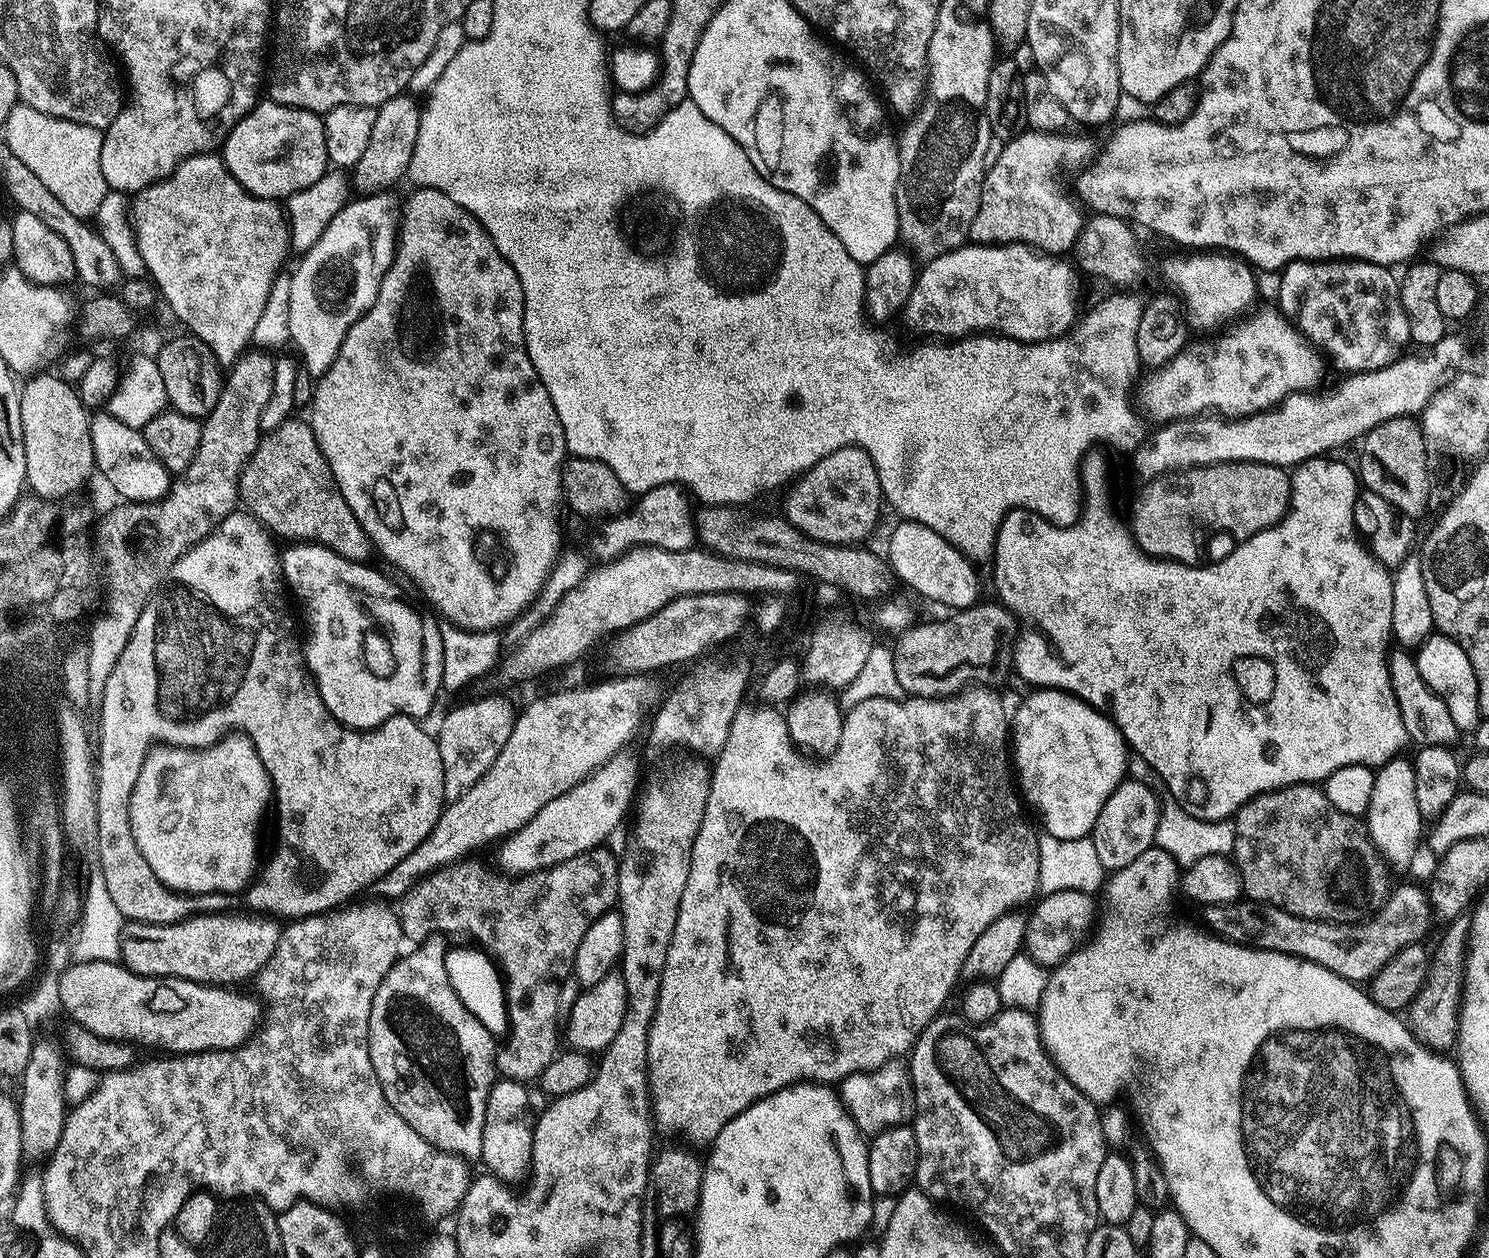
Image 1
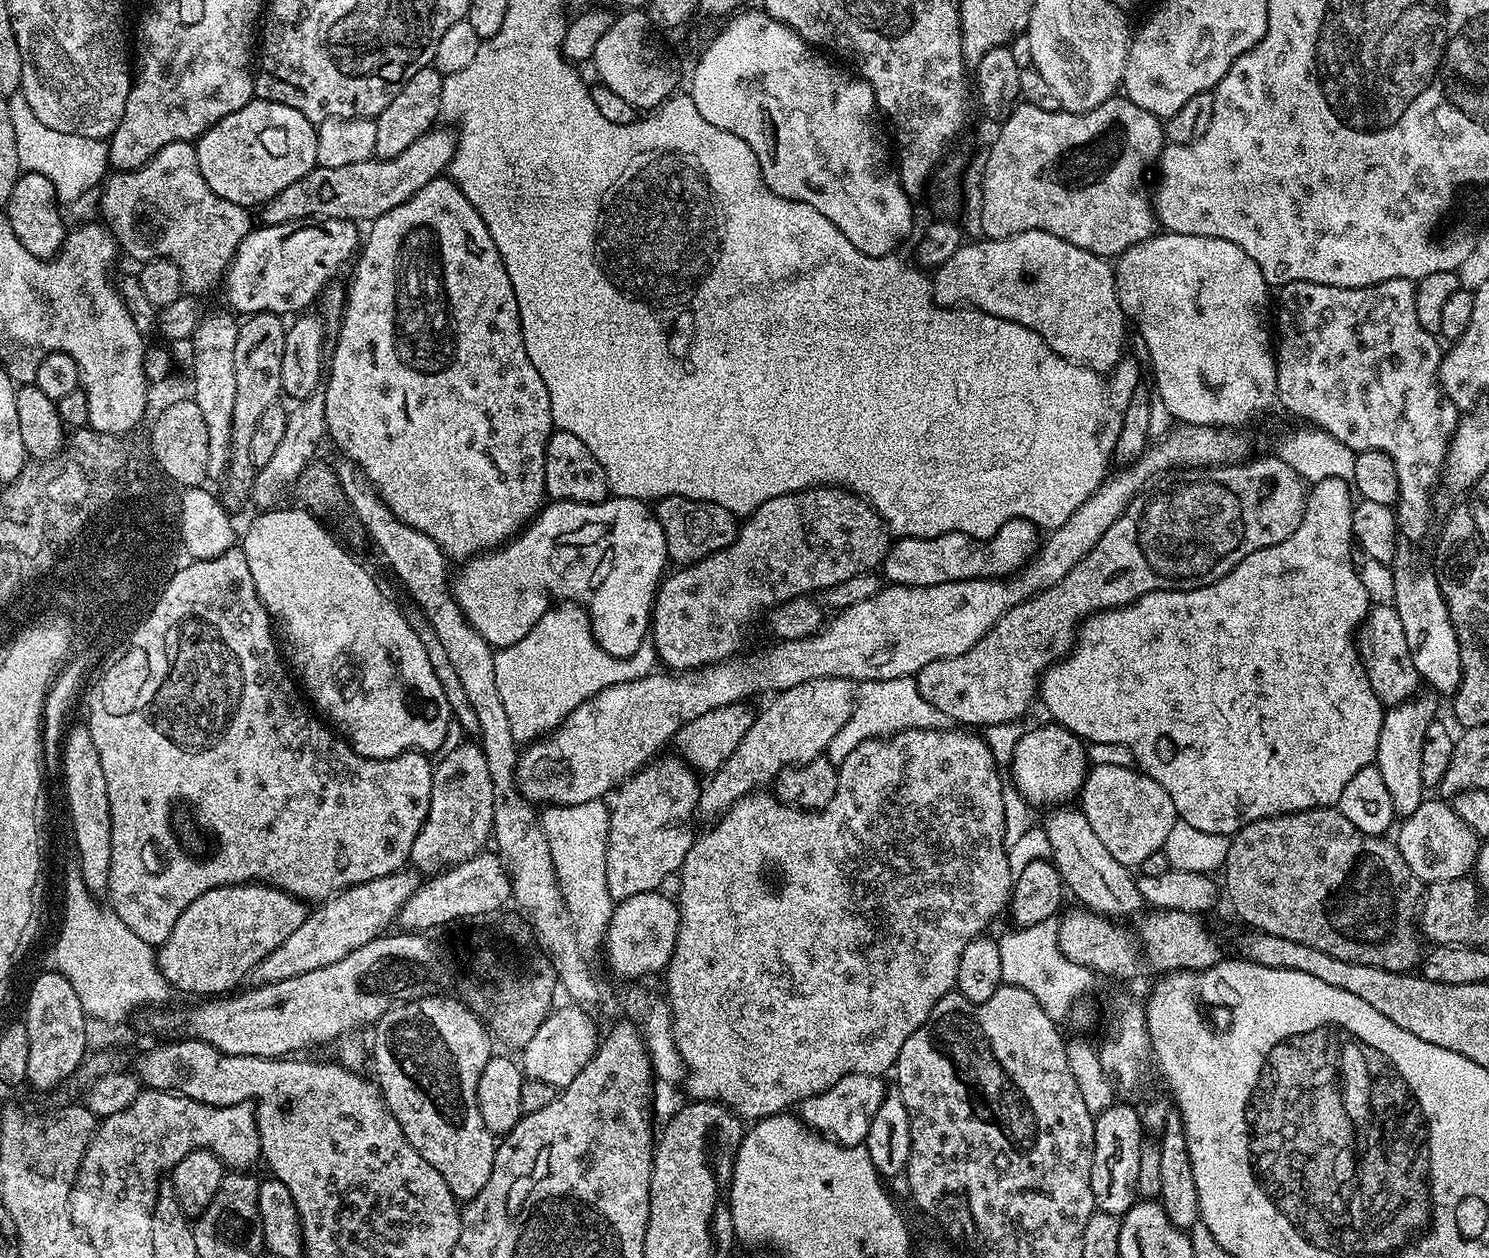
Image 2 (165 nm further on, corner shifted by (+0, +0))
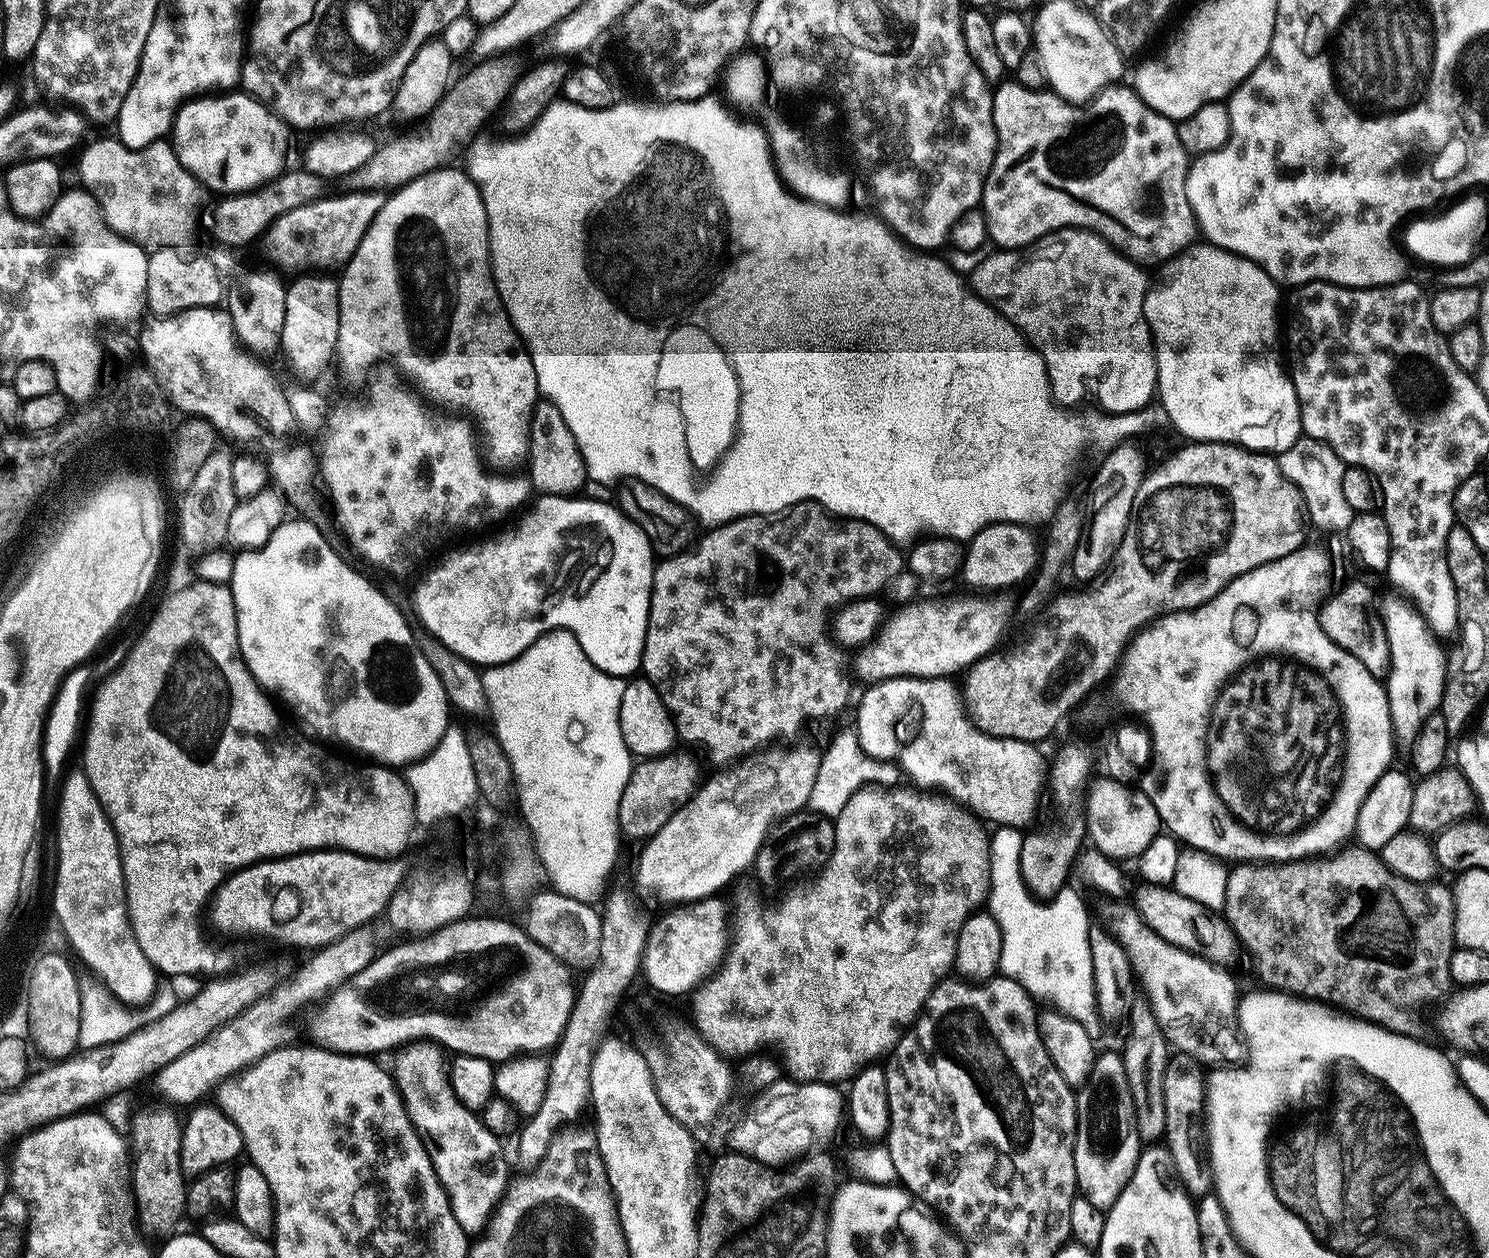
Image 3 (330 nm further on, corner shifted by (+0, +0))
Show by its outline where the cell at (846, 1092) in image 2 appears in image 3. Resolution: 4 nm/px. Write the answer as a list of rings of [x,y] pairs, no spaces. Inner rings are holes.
[[[777,1083],[767,1095],[760,1094],[753,1099],[756,1101],[752,1104],[752,1110],[732,1132],[731,1151],[740,1152],[769,1166],[787,1166],[811,1153],[813,1149],[823,1149],[824,1143],[839,1130],[840,1123],[845,1123],[846,1096],[843,1091],[839,1092],[836,1084],[784,1083]]]

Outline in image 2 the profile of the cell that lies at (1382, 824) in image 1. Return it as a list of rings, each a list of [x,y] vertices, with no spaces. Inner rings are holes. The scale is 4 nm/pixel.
[[[1432,694],[1424,695],[1417,695],[1385,711],[1374,761],[1377,770],[1382,774],[1382,782],[1386,782],[1390,802],[1400,818],[1412,815],[1426,799],[1426,789],[1422,782],[1422,742],[1426,738],[1426,726],[1434,720],[1435,716],[1432,715],[1436,712],[1437,697]]]

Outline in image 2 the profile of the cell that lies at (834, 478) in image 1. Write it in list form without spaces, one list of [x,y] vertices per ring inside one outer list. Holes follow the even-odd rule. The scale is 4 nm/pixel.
[[[821,486],[818,488],[803,488],[801,492],[782,494],[778,498],[770,498],[770,502],[762,502],[755,512],[751,513],[739,525],[736,540],[726,549],[718,550],[708,557],[702,558],[696,564],[685,564],[677,567],[676,573],[665,575],[656,589],[656,599],[652,602],[652,614],[650,617],[650,639],[656,647],[657,661],[665,669],[673,673],[691,672],[697,668],[707,668],[713,664],[719,664],[735,657],[741,651],[740,643],[744,640],[744,627],[751,622],[755,616],[771,613],[779,604],[793,600],[805,594],[820,594],[825,588],[838,586],[838,582],[846,582],[846,578],[854,578],[863,572],[879,569],[884,562],[884,556],[890,547],[890,533],[884,527],[884,520],[876,513],[863,496],[857,496],[855,492],[848,491],[843,486]]]

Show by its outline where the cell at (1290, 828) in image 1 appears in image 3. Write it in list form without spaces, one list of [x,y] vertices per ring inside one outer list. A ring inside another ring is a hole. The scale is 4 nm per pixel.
[[[1344,846],[1339,850],[1332,850],[1327,854],[1319,854],[1303,860],[1237,863],[1228,874],[1222,915],[1228,921],[1237,941],[1243,947],[1245,944],[1260,963],[1260,976],[1268,983],[1265,985],[1269,989],[1327,1004],[1345,1014],[1359,1016],[1362,1020],[1369,1020],[1371,1024],[1378,1024],[1386,1030],[1403,1036],[1419,1037],[1421,1035],[1420,1016],[1416,1011],[1423,1004],[1430,1004],[1434,1000],[1443,1001],[1454,988],[1450,974],[1450,958],[1457,947],[1457,942],[1454,934],[1456,903],[1452,900],[1452,888],[1449,885],[1438,884],[1439,882],[1420,883],[1407,880],[1385,865],[1373,849],[1359,846],[1348,847]]]

